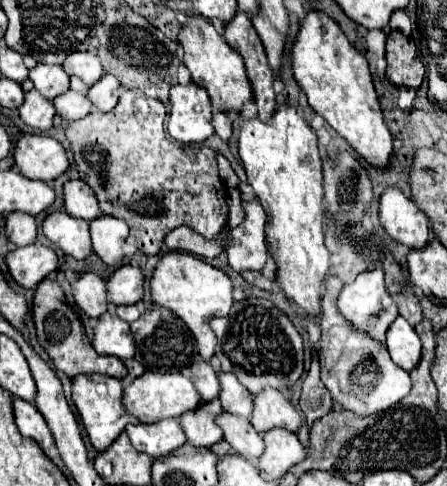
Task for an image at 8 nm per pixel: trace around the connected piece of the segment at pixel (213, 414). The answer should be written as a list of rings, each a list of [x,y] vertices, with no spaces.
[[[216,398],[212,402],[206,402],[206,404],[198,406],[196,410],[192,410],[188,414],[182,414],[180,424],[184,428],[186,440],[192,446],[204,446],[204,448],[210,448],[212,444],[220,442],[222,440],[222,430],[216,424],[216,418],[222,412],[224,412],[222,404]]]

